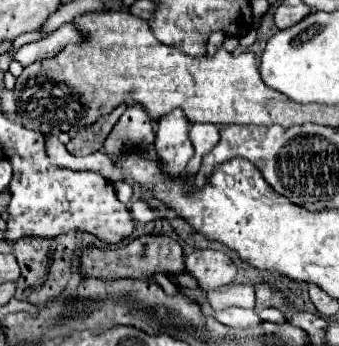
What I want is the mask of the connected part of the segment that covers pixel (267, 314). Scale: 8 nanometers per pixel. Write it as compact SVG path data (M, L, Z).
M256 309L256 313L260 315L262 321L274 321L274 323L284 323L284 315L278 311L278 309Z

